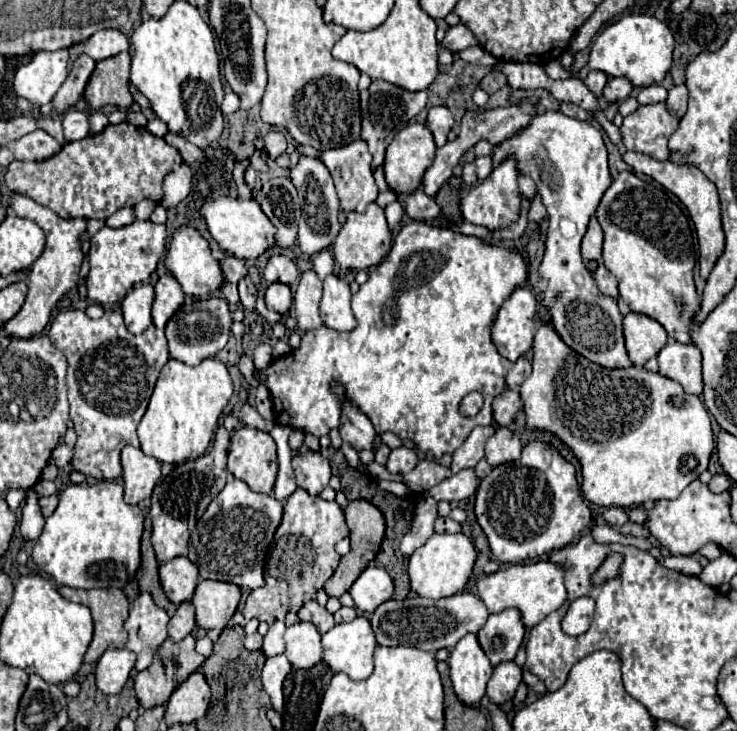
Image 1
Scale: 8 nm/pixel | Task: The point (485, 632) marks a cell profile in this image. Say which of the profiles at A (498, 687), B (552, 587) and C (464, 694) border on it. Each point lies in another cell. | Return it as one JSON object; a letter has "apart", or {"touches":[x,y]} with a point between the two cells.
{"A":{"touches":[503,662]},"B":{"touches":[514,608]},"C":{"touches":[484,651]}}

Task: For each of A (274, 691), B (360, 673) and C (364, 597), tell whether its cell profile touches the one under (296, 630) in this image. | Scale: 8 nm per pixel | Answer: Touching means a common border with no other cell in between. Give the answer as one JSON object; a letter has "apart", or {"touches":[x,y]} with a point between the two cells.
{"A":{"touches":[288,661]},"B":{"touches":[321,646]},"C":"apart"}

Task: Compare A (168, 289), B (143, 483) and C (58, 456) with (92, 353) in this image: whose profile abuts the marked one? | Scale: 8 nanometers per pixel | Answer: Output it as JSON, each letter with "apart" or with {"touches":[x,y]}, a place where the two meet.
{"A":{"touches":[157,326]},"B":{"touches":[119,456]},"C":{"touches":[72,455]}}

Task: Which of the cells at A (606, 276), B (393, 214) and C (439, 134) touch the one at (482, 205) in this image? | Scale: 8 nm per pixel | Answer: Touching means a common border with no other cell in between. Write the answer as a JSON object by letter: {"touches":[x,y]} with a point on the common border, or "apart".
{"A":"apart","B":"apart","C":"apart"}

